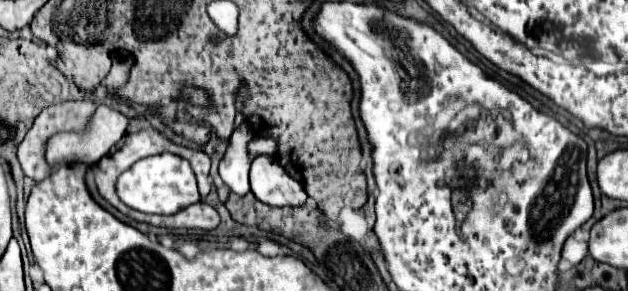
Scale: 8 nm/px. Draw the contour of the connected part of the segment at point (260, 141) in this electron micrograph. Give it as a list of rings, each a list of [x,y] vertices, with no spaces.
[[[255,135],[253,141],[247,143],[249,157],[255,159],[259,155],[275,155],[275,147],[277,143],[273,139],[267,139],[267,137]]]

